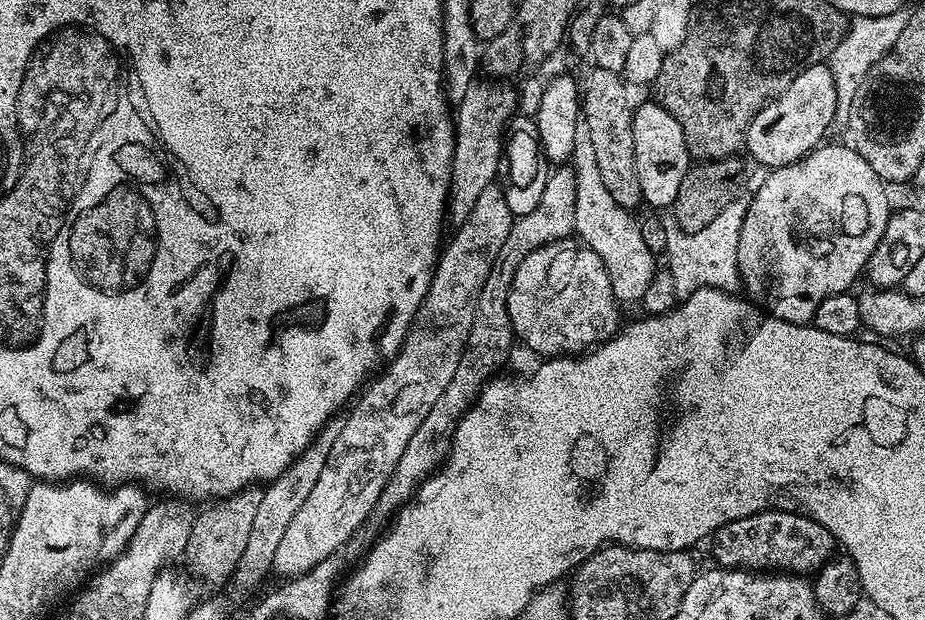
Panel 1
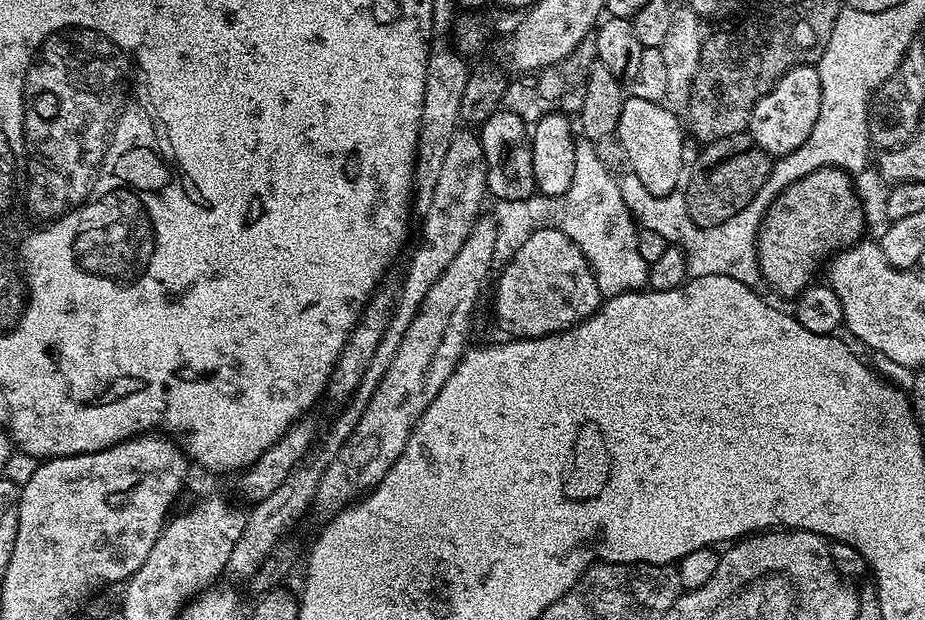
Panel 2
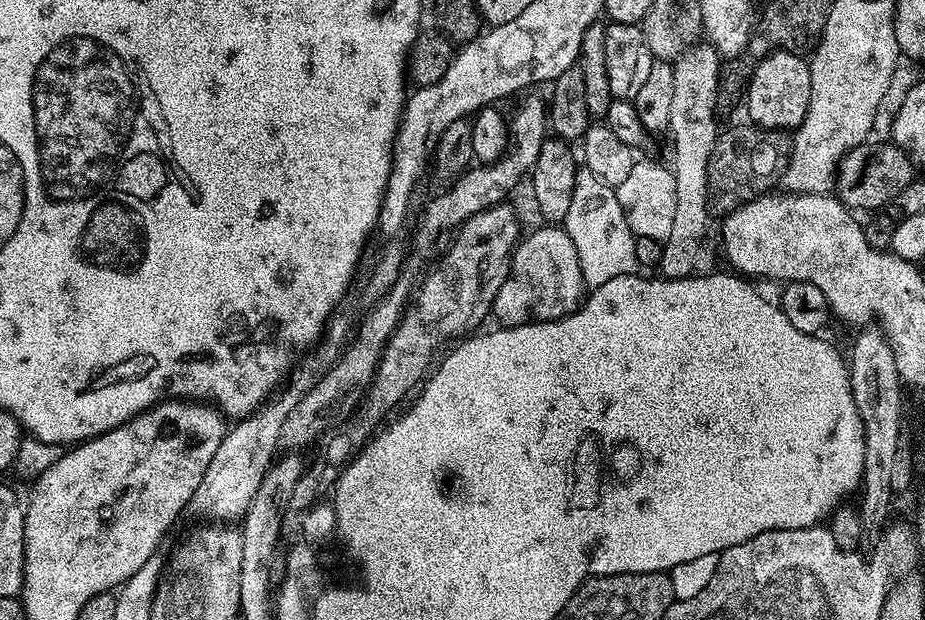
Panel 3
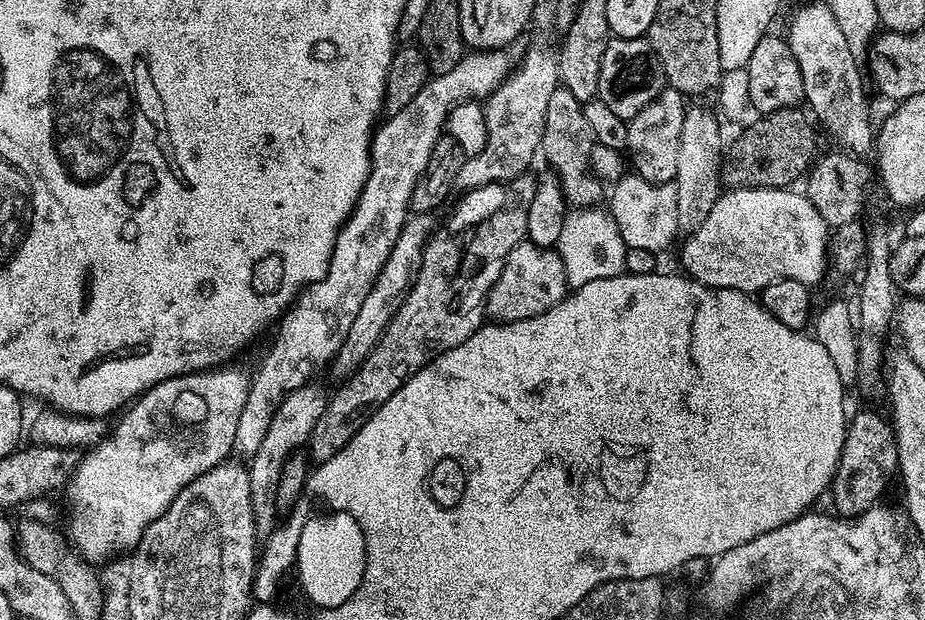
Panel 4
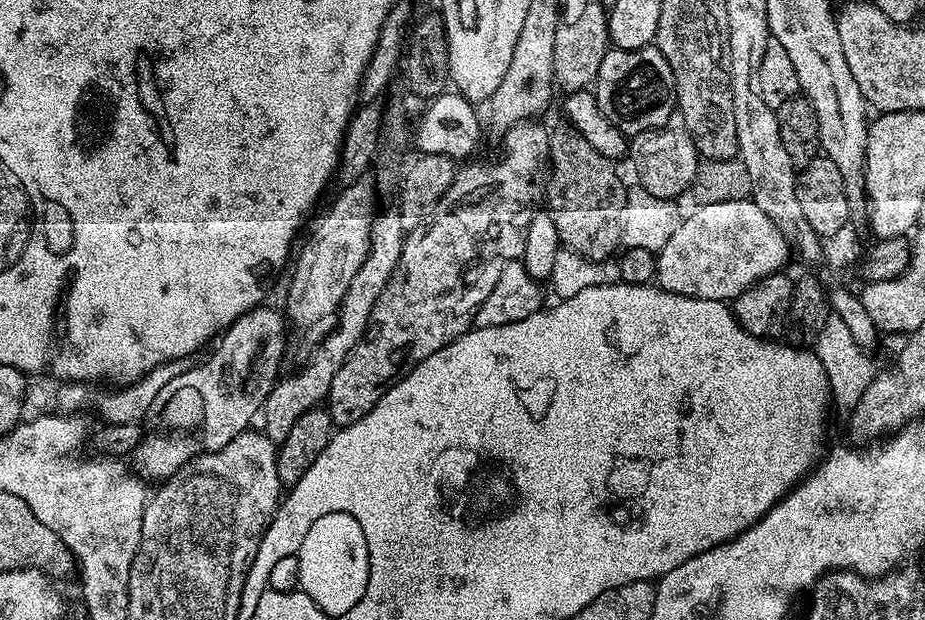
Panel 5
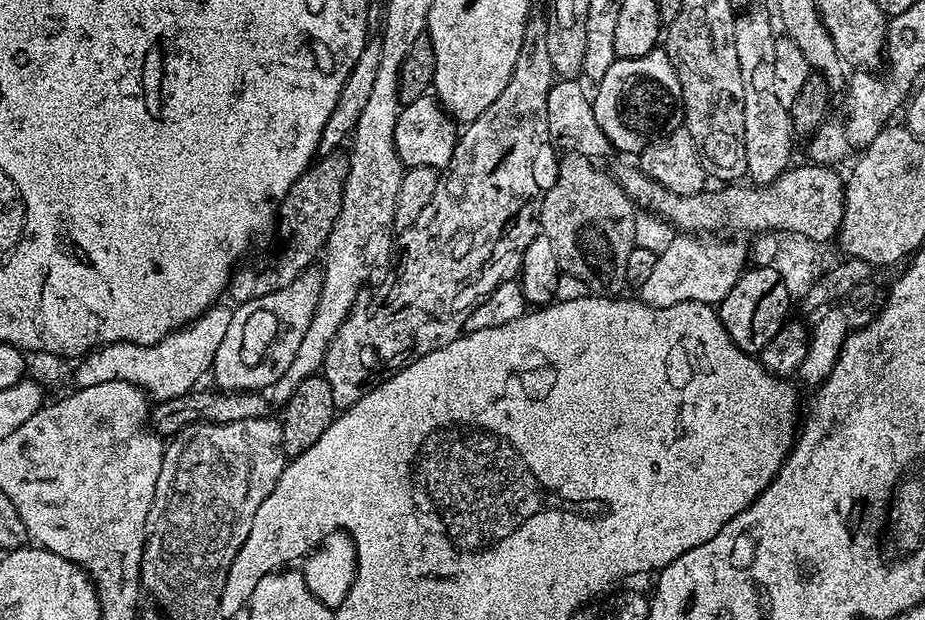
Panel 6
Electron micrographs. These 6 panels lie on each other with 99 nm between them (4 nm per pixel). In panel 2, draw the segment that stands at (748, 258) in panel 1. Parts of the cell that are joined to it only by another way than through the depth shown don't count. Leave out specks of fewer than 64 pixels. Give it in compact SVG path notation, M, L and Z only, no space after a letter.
M841 168L814 170L814 174L806 174L806 178L791 184L768 207L768 212L760 223L760 231L756 233L756 257L765 285L768 283L774 291L795 298L803 288L813 283L815 276L812 275L820 263L823 265L833 254L852 247L863 237L860 235L864 232L864 208L856 197L856 188L852 185L852 180L853 177Z

